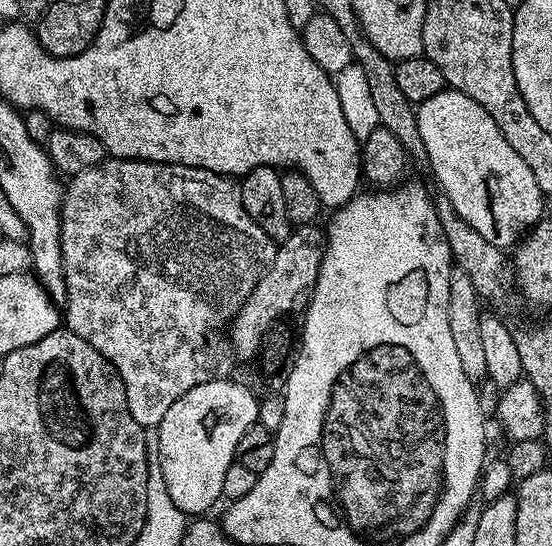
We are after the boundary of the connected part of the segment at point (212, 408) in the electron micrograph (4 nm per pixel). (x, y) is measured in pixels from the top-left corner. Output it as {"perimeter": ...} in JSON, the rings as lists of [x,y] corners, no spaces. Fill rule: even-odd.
{"perimeter":[[[231,377],[198,383],[189,393],[177,397],[158,425],[161,473],[173,505],[189,517],[203,517],[215,502],[223,499],[225,472],[235,462],[241,433],[259,422],[259,399],[246,382],[234,383]]]}

